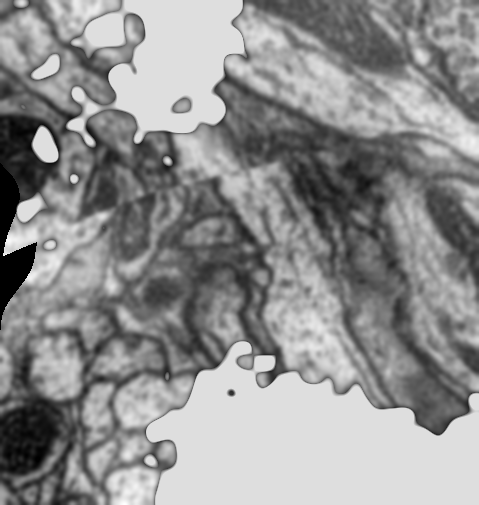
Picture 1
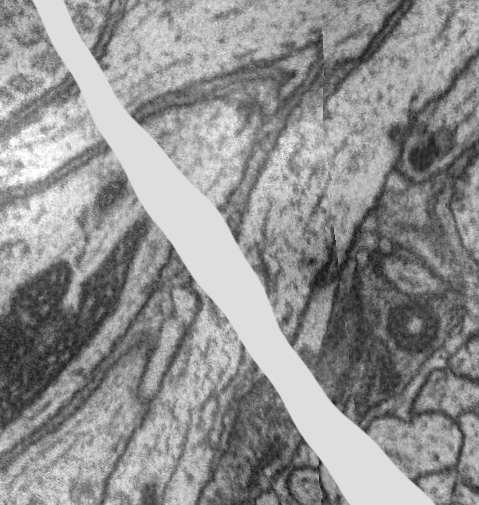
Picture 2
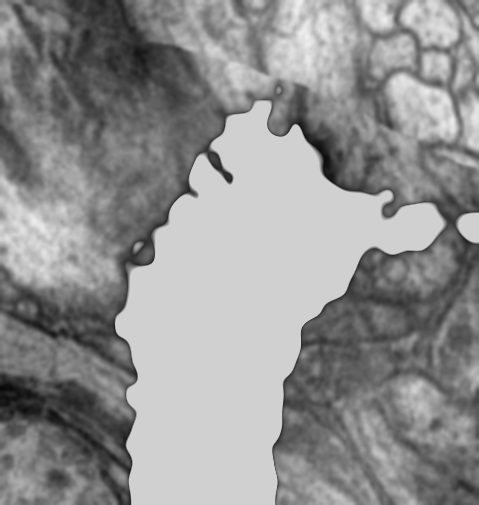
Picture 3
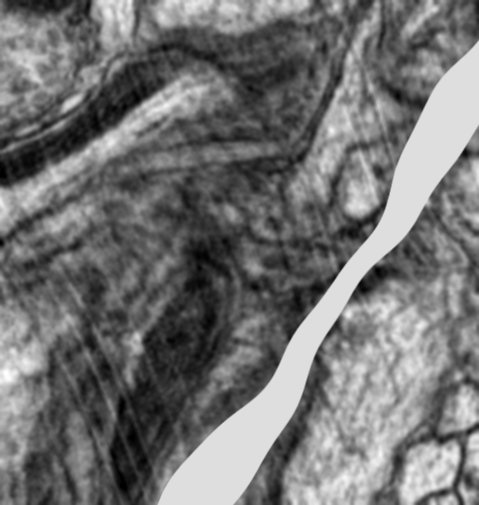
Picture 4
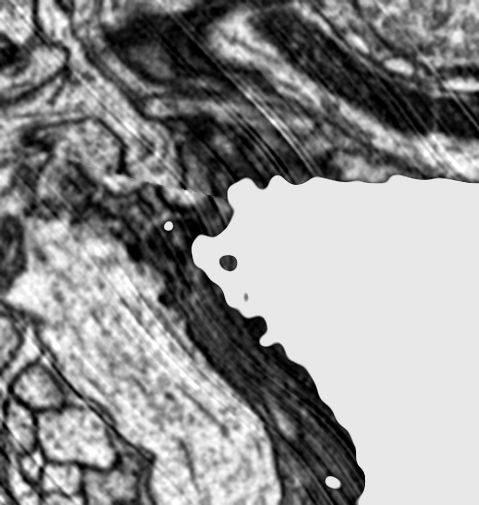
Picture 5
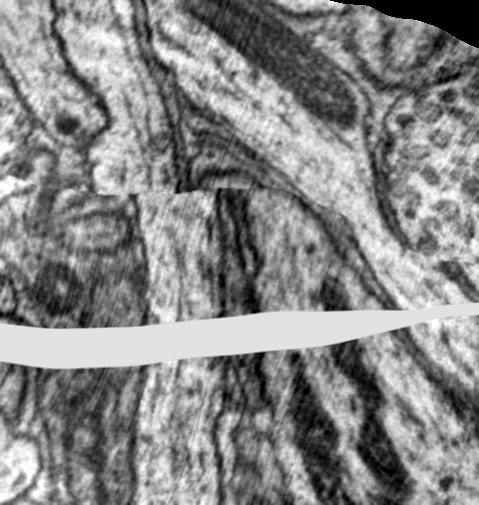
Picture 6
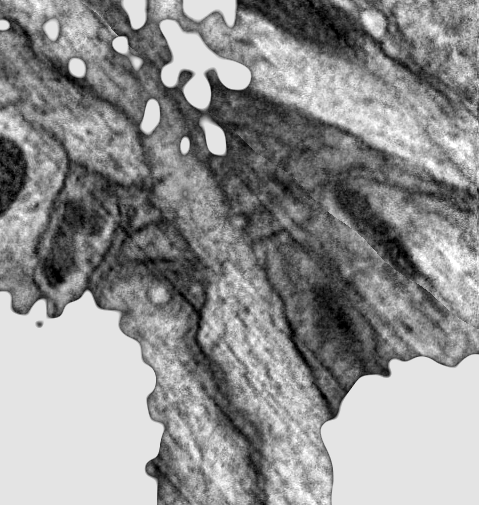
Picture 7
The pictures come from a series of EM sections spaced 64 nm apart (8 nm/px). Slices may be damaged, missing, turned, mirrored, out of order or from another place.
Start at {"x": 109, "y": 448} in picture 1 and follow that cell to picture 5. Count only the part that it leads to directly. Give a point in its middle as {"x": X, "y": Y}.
{"x": 32, "y": 463}

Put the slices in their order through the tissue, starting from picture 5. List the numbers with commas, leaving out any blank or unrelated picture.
5, 4, 3, 7, 1, 6, 2

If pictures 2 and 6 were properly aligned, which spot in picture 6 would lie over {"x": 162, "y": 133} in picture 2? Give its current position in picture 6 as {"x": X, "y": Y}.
{"x": 324, "y": 249}

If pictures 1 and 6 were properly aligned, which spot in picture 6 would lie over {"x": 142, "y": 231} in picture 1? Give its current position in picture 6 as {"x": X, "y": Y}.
{"x": 49, "y": 211}

